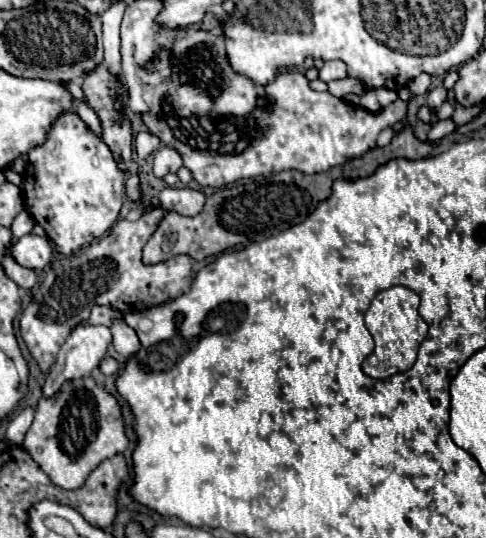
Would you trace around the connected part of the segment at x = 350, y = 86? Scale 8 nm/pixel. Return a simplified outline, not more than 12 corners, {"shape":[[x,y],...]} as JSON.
{"shape":[[346,77],[330,81],[328,91],[336,97],[362,95],[360,81]]}

